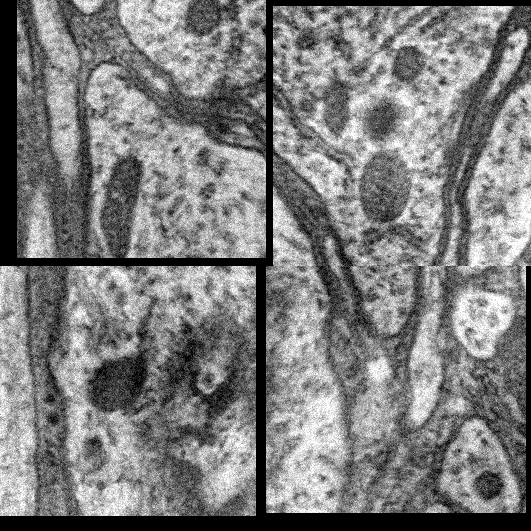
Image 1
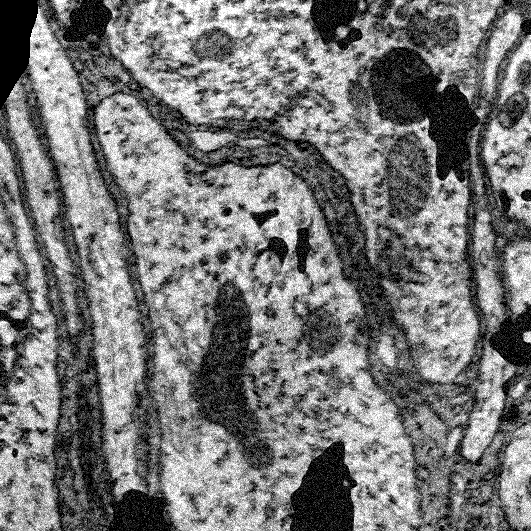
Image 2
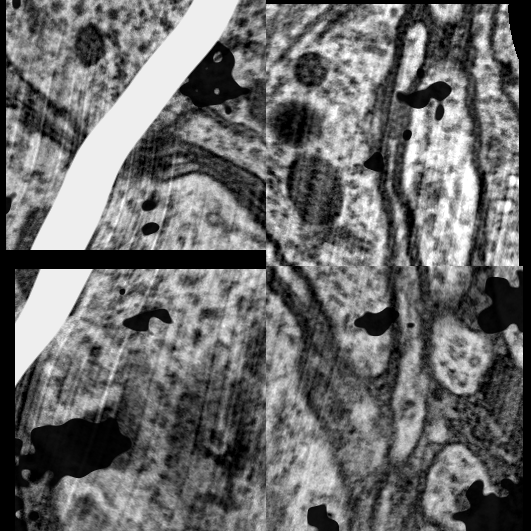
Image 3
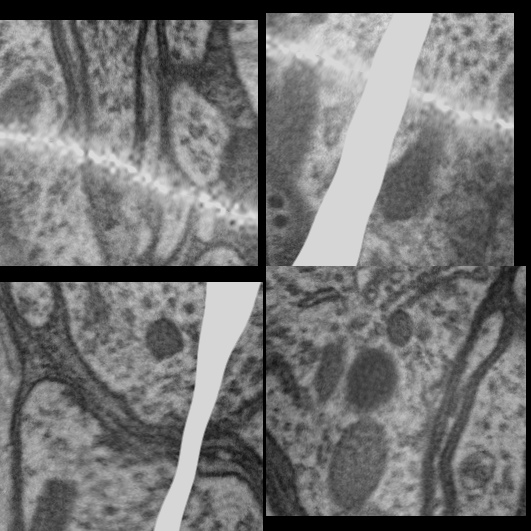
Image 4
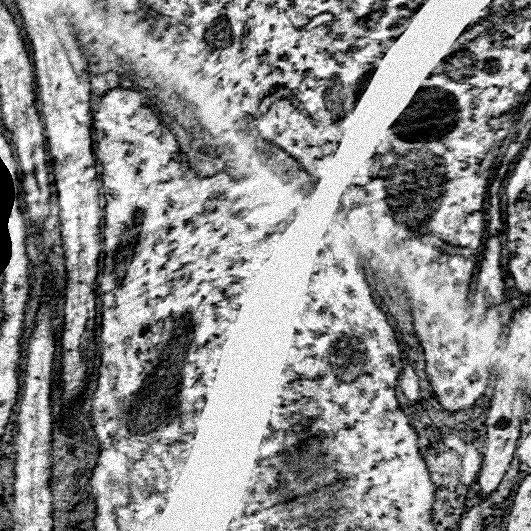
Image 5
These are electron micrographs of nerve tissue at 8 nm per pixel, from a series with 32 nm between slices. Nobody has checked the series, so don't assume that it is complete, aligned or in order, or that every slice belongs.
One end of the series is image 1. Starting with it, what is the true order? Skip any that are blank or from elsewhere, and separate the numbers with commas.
1, 3, 4, 5, 2

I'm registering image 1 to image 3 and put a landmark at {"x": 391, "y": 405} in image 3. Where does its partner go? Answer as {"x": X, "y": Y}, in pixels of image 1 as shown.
{"x": 406, "y": 366}

